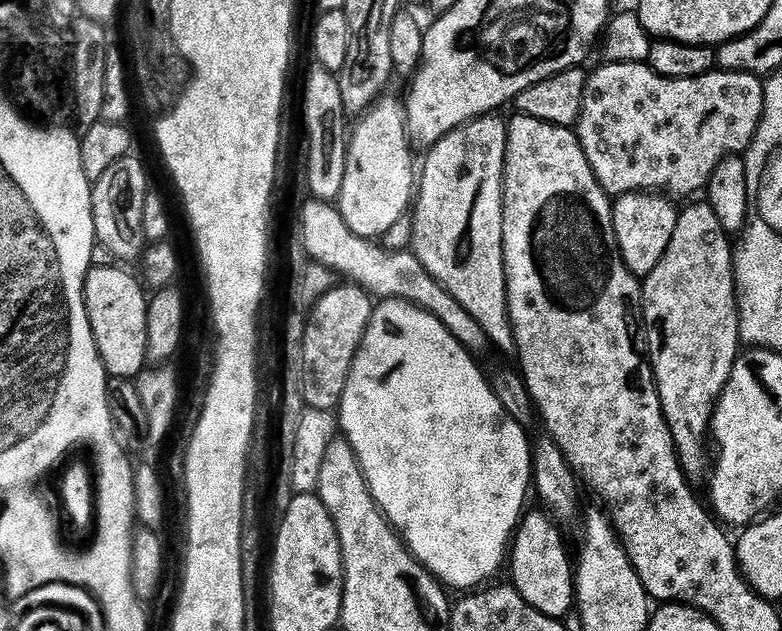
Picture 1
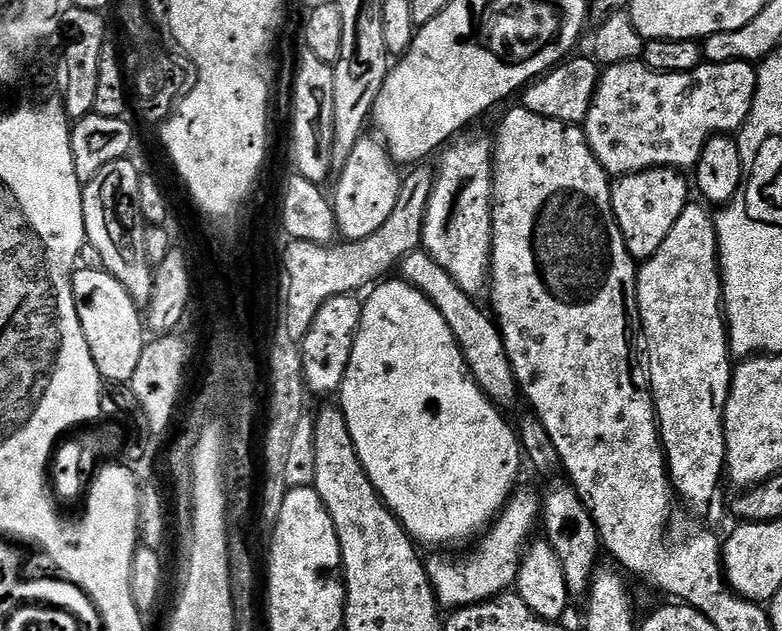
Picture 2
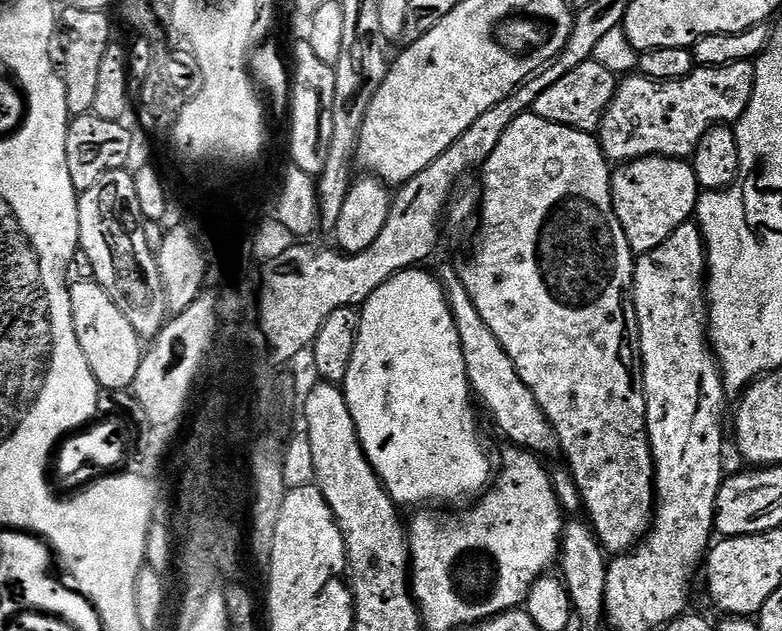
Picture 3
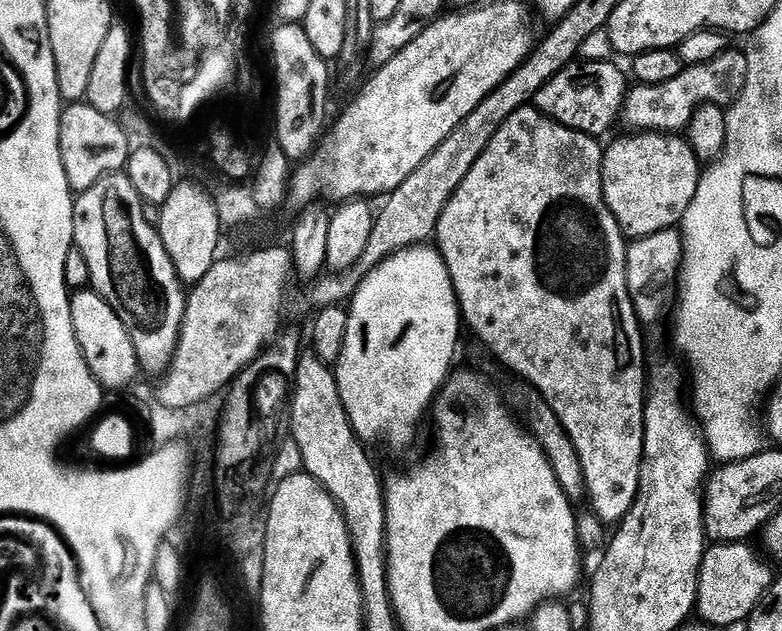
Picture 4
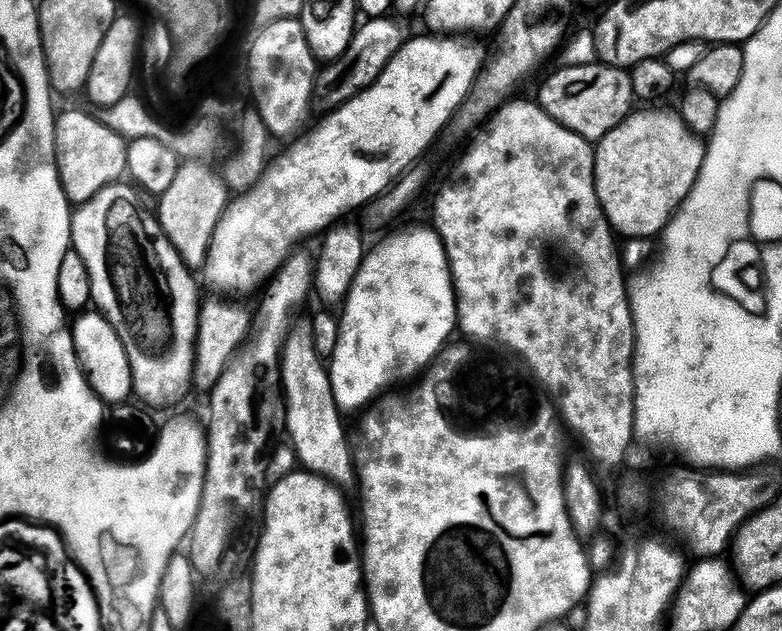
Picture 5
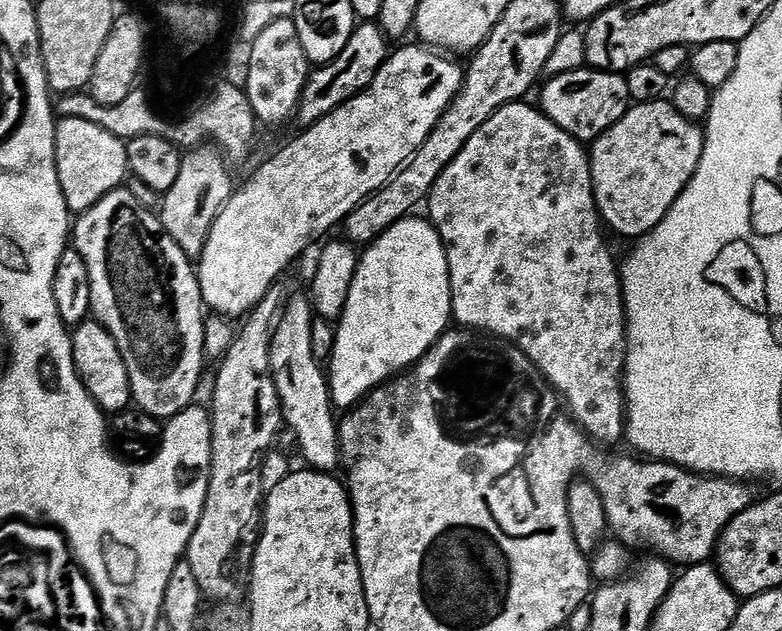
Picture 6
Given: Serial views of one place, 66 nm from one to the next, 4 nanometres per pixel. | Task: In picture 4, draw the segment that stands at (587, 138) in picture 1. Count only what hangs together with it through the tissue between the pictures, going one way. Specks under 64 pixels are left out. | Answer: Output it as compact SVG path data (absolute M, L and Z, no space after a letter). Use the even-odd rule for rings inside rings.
M743 51L721 53L718 59L709 64L692 64L685 67L683 72L674 78L674 82L666 82L657 88L644 85L636 86L628 93L624 100L622 113L623 123L636 128L637 133L652 134L659 130L664 134L676 134L679 130L687 129L692 116L704 104L717 106L731 106L742 94L746 74L748 73L748 57Z

